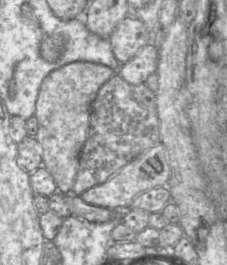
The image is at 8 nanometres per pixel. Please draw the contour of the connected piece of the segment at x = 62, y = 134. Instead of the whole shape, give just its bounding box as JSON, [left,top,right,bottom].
[36,61,115,193]

